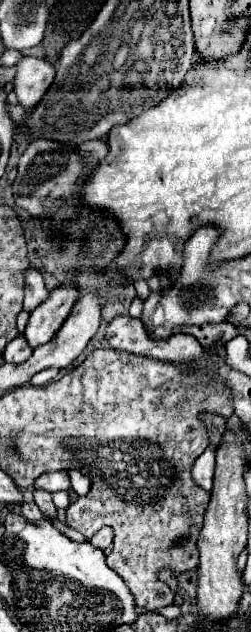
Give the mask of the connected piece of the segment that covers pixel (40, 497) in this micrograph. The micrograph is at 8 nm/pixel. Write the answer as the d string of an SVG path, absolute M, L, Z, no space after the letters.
M34 489L34 503L40 507L40 511L42 511L46 517L56 519L56 507L54 507L52 495L50 495L48 491L44 493L44 489Z

